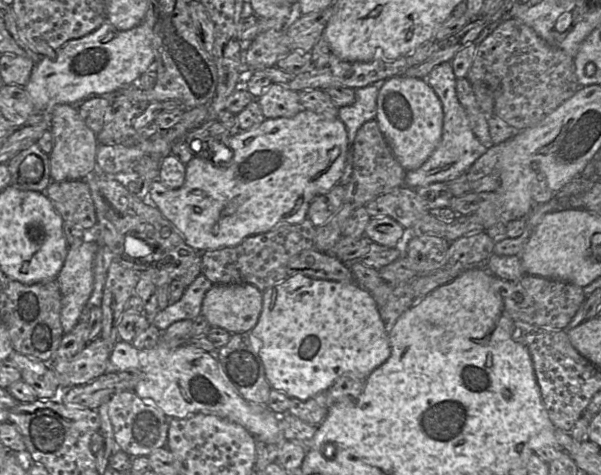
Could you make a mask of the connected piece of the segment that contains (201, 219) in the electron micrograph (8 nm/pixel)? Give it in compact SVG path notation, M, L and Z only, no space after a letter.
M303 109L293 117L265 118L263 122L251 129L243 131L236 129L232 131L228 147L232 151L232 157L227 162L216 164L211 158L194 155L186 164L185 181L180 188L170 189L156 179L151 183L148 192L151 201L161 211L163 216L174 224L186 243L199 251L236 246L251 235L268 232L285 224L298 224L302 222L308 216L309 205L313 199L319 195L326 194L339 183L345 168L348 137L346 126L339 117L328 118L323 114Z

